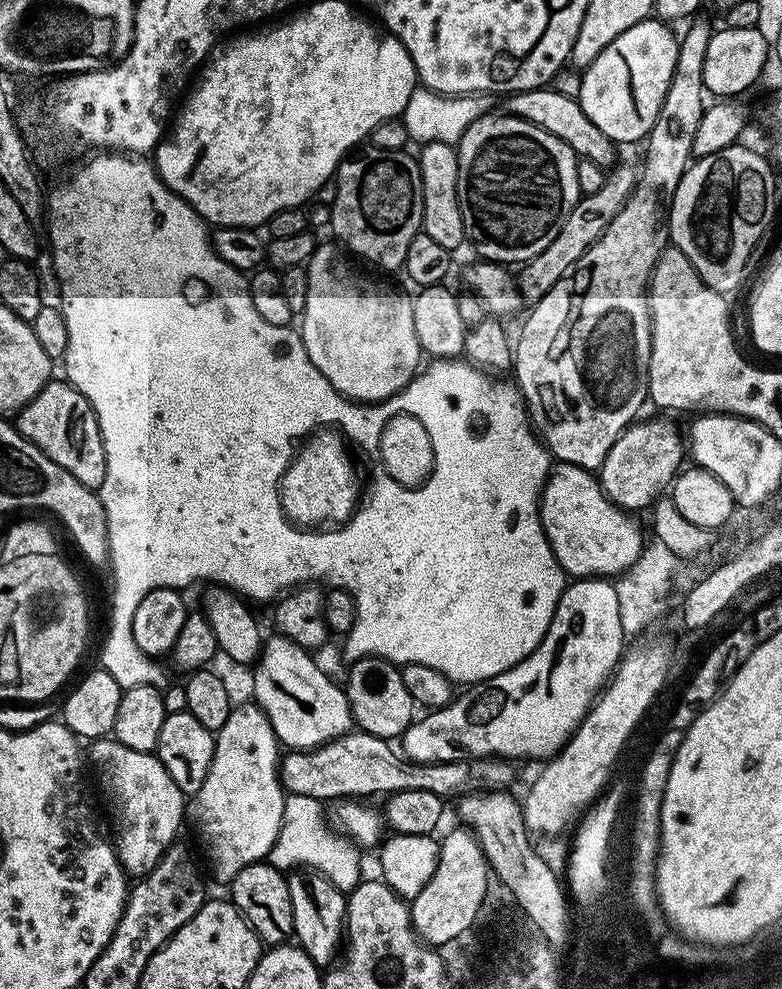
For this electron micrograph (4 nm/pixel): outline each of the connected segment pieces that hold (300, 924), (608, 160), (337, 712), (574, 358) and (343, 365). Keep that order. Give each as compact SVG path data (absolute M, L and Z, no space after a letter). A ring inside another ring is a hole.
M296 870L288 876L290 902L294 914L294 940L298 947L324 970L335 965L338 953L346 940L344 920L348 917L348 902L345 893L334 886L320 872Z
M545 86L509 95L507 100L507 115L522 118L554 134L554 138L566 142L566 146L570 146L570 150L576 153L577 157L594 162L605 169L617 163L617 145L610 138L606 138L606 134L602 134L602 130L598 130L598 126L594 126L590 118L586 118L586 110L582 110L577 97L562 94L559 87Z
M279 634L269 635L264 642L264 649L260 651L260 659L254 665L255 703L270 718L270 726L274 726L274 734L281 745L288 750L307 750L320 748L331 740L344 736L353 727L352 711L348 705L348 694L340 688L316 665L316 660L309 649L301 644L295 644L289 636Z
M693 19L684 36L682 32L679 37L678 62L670 78L670 90L666 90L662 110L658 110L658 118L647 134L644 169L639 169L635 190L571 272L531 305L532 313L520 328L520 341L516 340L514 344L514 383L524 398L528 419L544 447L561 464L599 470L606 454L610 454L610 446L614 446L624 429L641 415L640 407L648 400L652 341L648 282L670 240L668 210L672 207L678 182L682 182L685 170L693 163L694 134L698 134L698 122L702 122L706 107L702 66L706 62L706 46L710 46L714 25L700 19Z
M321 243L306 262L308 289L304 315L299 321L298 331L310 362L348 400L362 404L379 404L398 394L421 371L422 353L418 334L414 330L414 306L409 293L399 292L396 288L379 288L376 284L343 284L336 273L335 243Z

